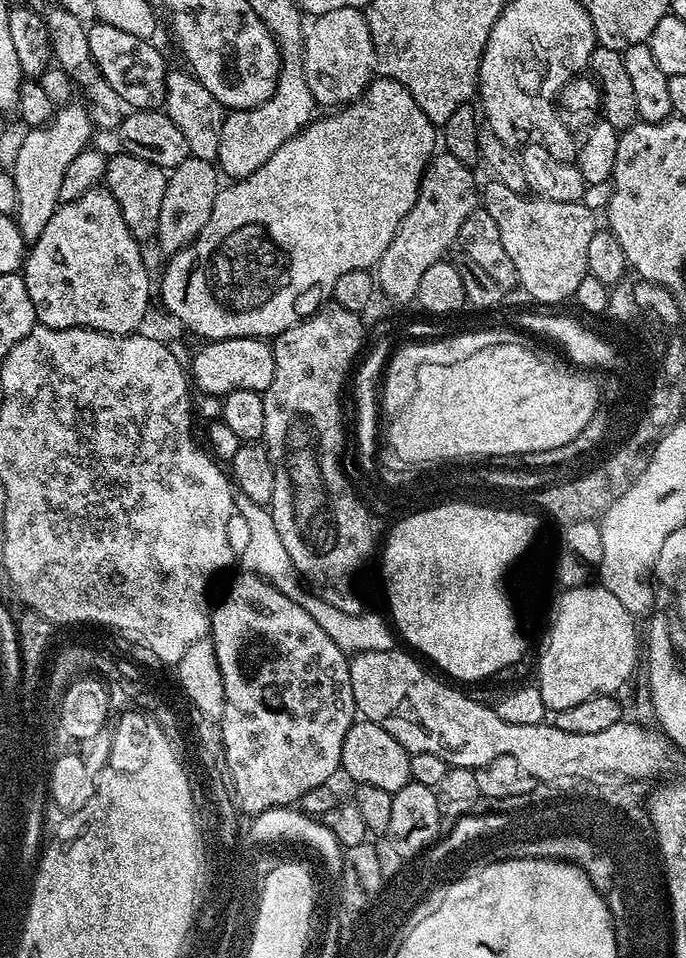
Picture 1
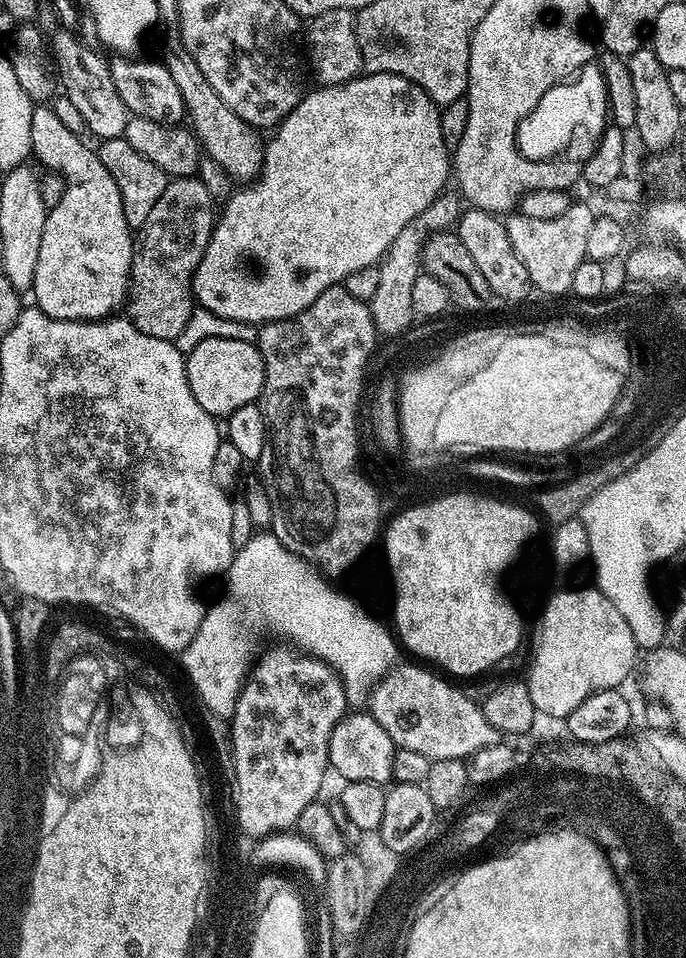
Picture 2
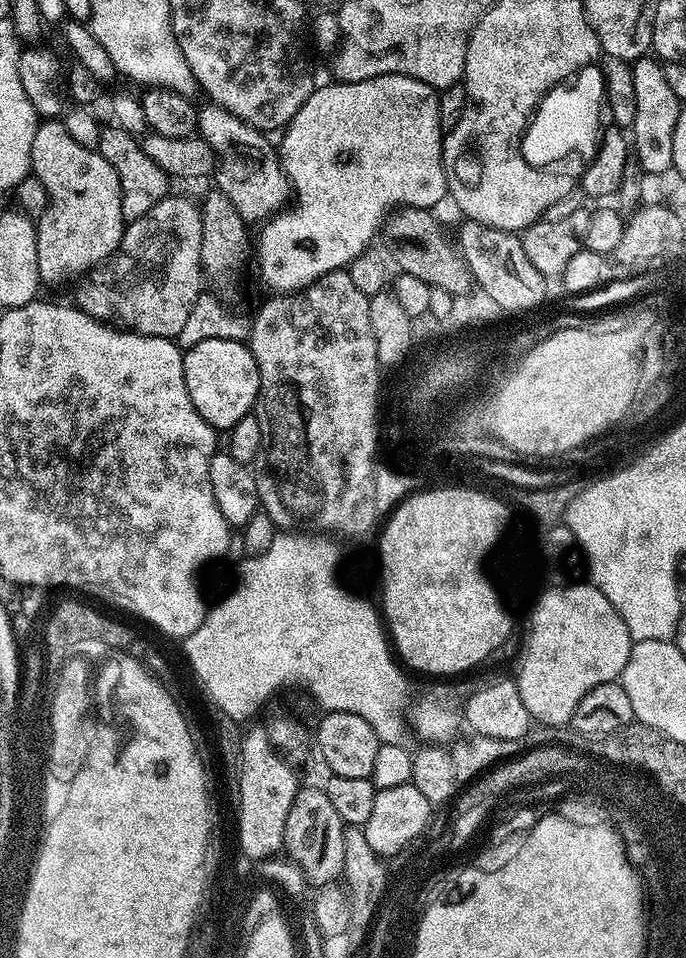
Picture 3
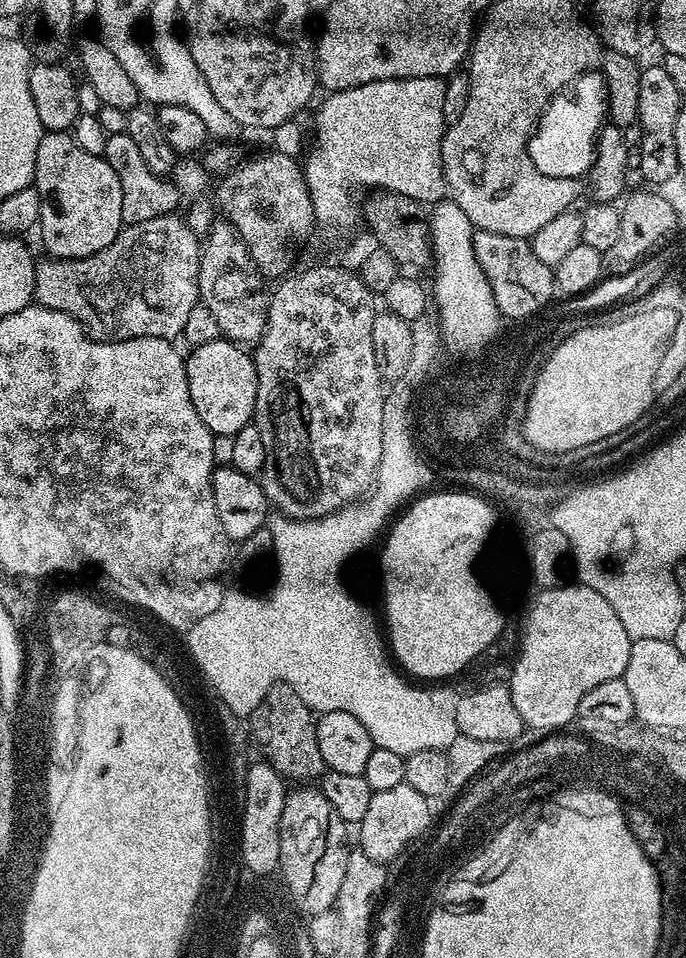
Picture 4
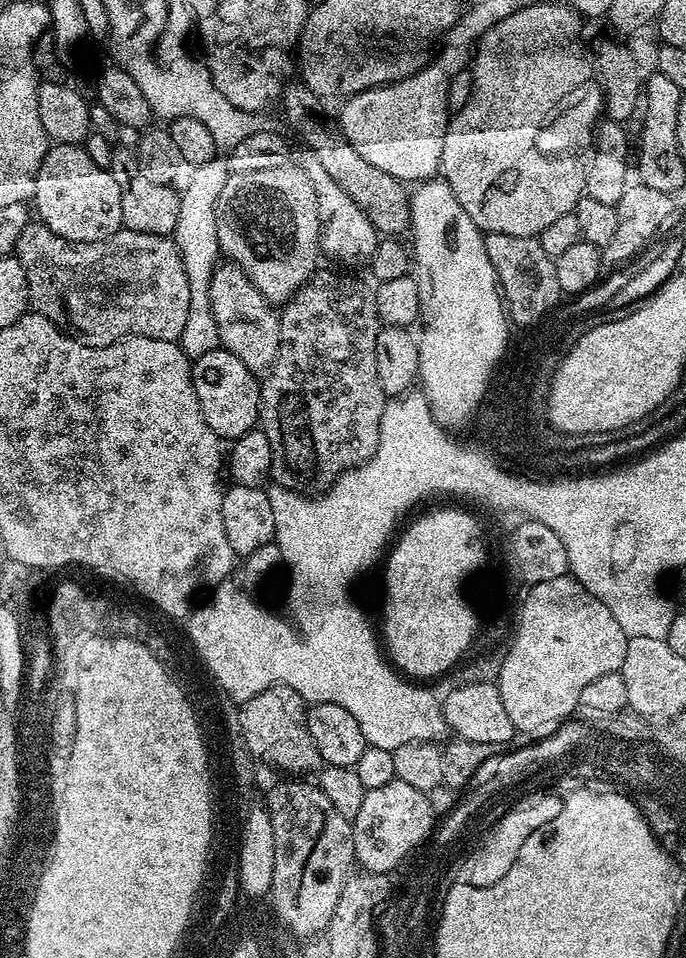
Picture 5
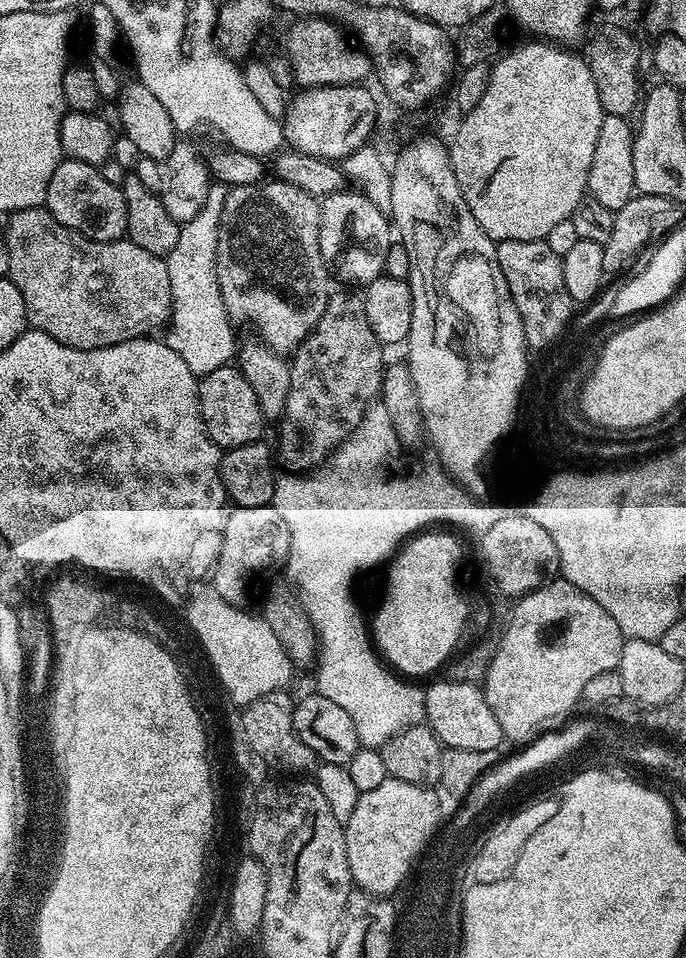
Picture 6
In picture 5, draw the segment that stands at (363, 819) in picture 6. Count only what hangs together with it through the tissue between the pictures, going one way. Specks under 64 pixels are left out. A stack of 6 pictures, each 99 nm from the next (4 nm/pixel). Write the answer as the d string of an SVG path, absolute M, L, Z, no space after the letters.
M394 779L386 782L386 786L367 789L362 798L362 810L358 810L356 819L351 821L356 859L364 860L372 868L388 868L408 848L423 844L433 835L432 819L434 813L429 793L414 790L414 786L406 786L406 782Z

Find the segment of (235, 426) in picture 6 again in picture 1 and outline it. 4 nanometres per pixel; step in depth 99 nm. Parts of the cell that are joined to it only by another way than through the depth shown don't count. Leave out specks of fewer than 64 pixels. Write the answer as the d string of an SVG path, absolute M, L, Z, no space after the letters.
M239 336L201 343L190 364L190 380L208 396L223 398L234 390L254 390L263 394L274 382L274 354L271 343L259 336Z

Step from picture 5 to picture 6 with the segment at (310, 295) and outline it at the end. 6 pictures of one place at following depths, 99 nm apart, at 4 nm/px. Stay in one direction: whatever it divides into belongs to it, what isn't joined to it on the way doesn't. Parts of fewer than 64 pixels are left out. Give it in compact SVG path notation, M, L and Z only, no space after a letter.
M333 291L328 298L328 305L324 308L322 318L317 322L315 328L312 329L311 334L305 338L304 343L296 349L294 355L291 357L289 370L290 384L289 394L285 398L284 409L278 415L280 421L280 452L278 448L278 460L285 464L287 471L292 474L307 474L323 465L324 461L336 451L337 448L343 444L344 440L355 430L362 422L364 412L368 406L373 403L381 395L380 383L384 381L384 370L386 367L386 359L382 353L382 345L380 339L374 334L374 330L370 326L370 322L366 318L366 310L364 309L363 299L359 295L351 296L348 292Z

